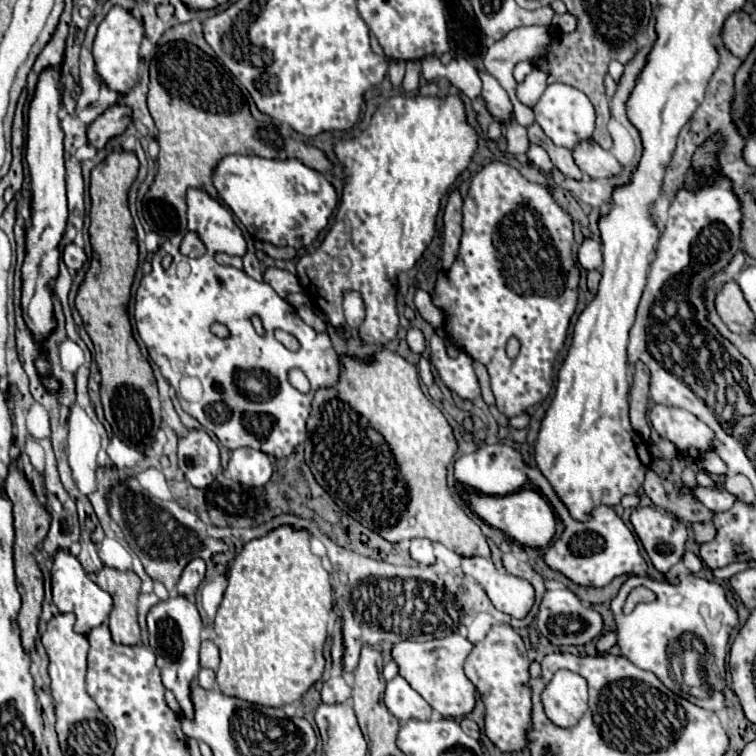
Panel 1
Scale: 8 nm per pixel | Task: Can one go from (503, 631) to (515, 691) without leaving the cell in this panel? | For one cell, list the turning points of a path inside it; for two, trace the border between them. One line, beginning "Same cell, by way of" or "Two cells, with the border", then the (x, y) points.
Same cell, by way of (501, 662)

